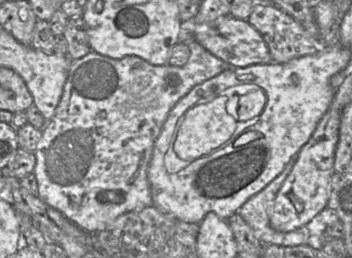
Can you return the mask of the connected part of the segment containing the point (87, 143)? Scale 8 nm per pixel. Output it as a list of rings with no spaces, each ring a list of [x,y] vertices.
[[[182,22],[178,42],[185,43],[190,49],[188,61],[183,66],[172,66],[169,64],[152,65],[137,56],[125,56],[121,59],[114,59],[103,56],[91,50],[84,57],[77,60],[70,60],[69,71],[65,81],[63,92],[50,121],[42,129],[42,136],[35,150],[36,164],[34,175],[38,184],[38,196],[51,207],[60,211],[66,218],[76,224],[82,230],[97,234],[103,231],[117,217],[128,212],[140,211],[153,205],[152,192],[148,181],[148,168],[153,153],[156,139],[158,138],[165,120],[173,106],[185,96],[193,87],[209,80],[221,73],[227,64],[220,58],[211,54],[192,35],[192,22]]]

